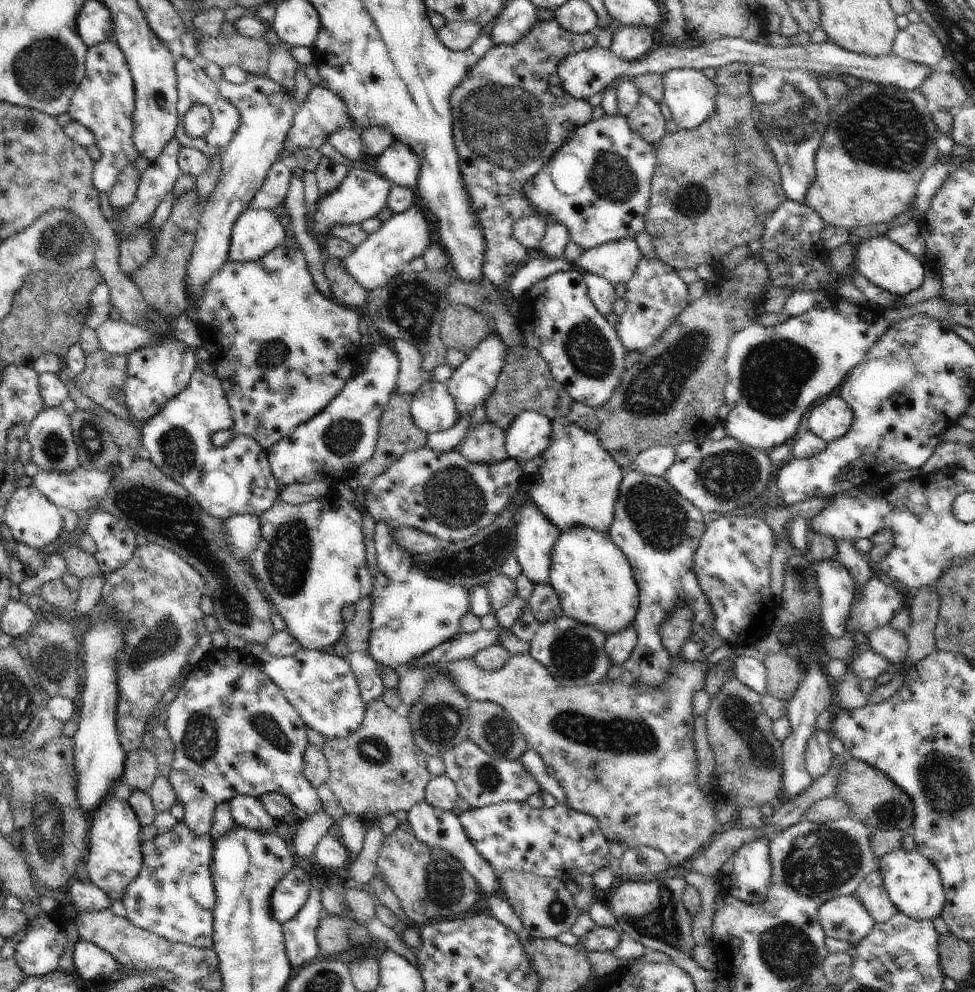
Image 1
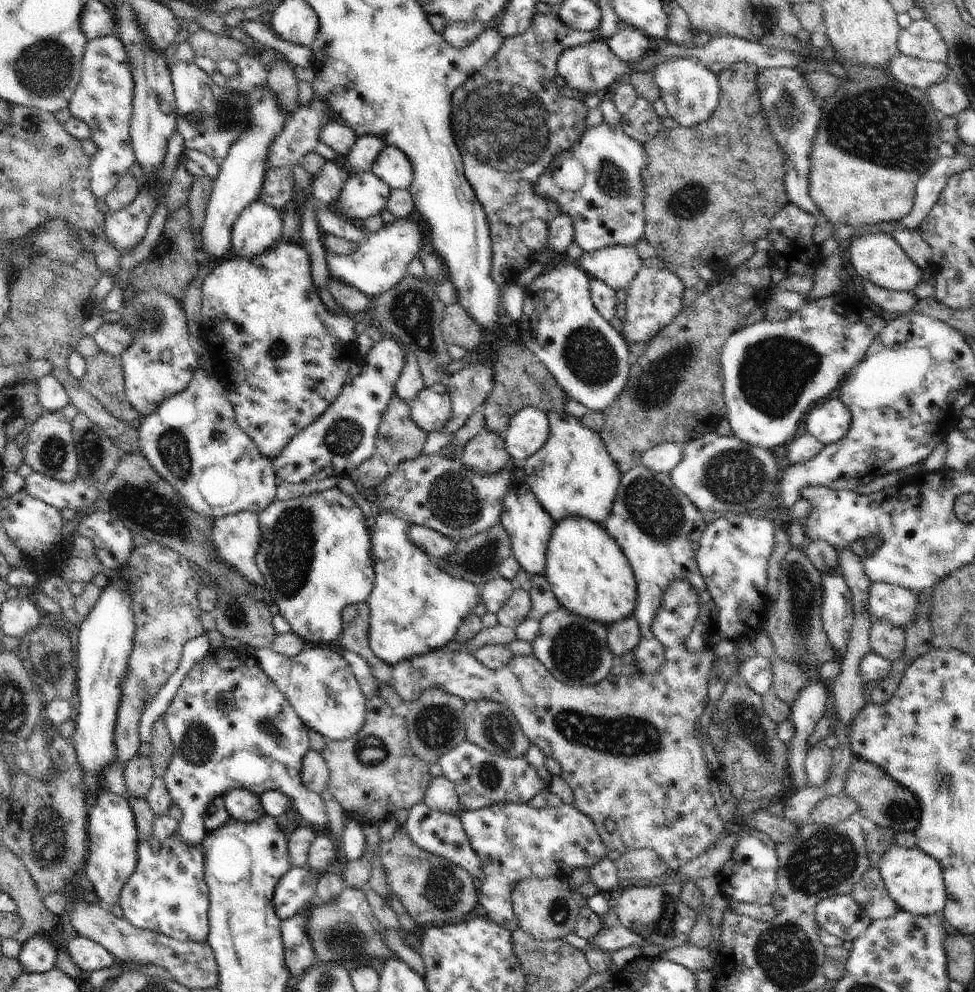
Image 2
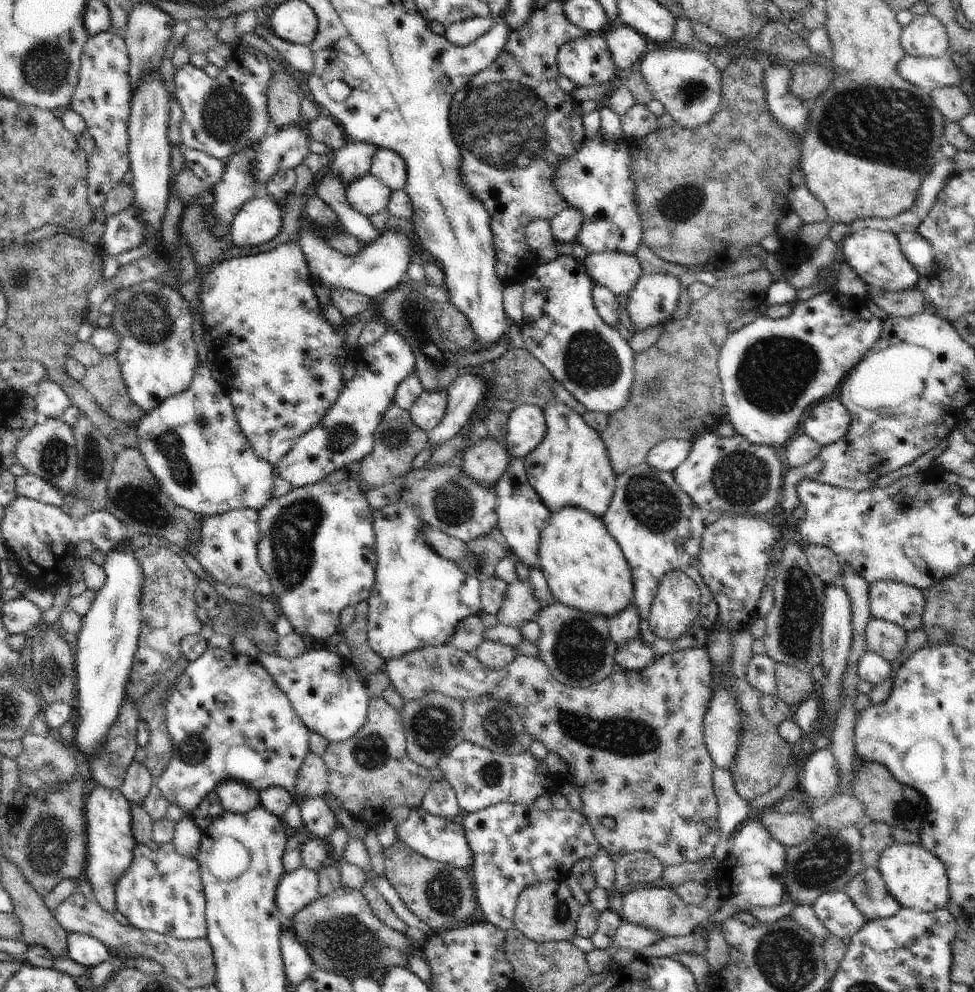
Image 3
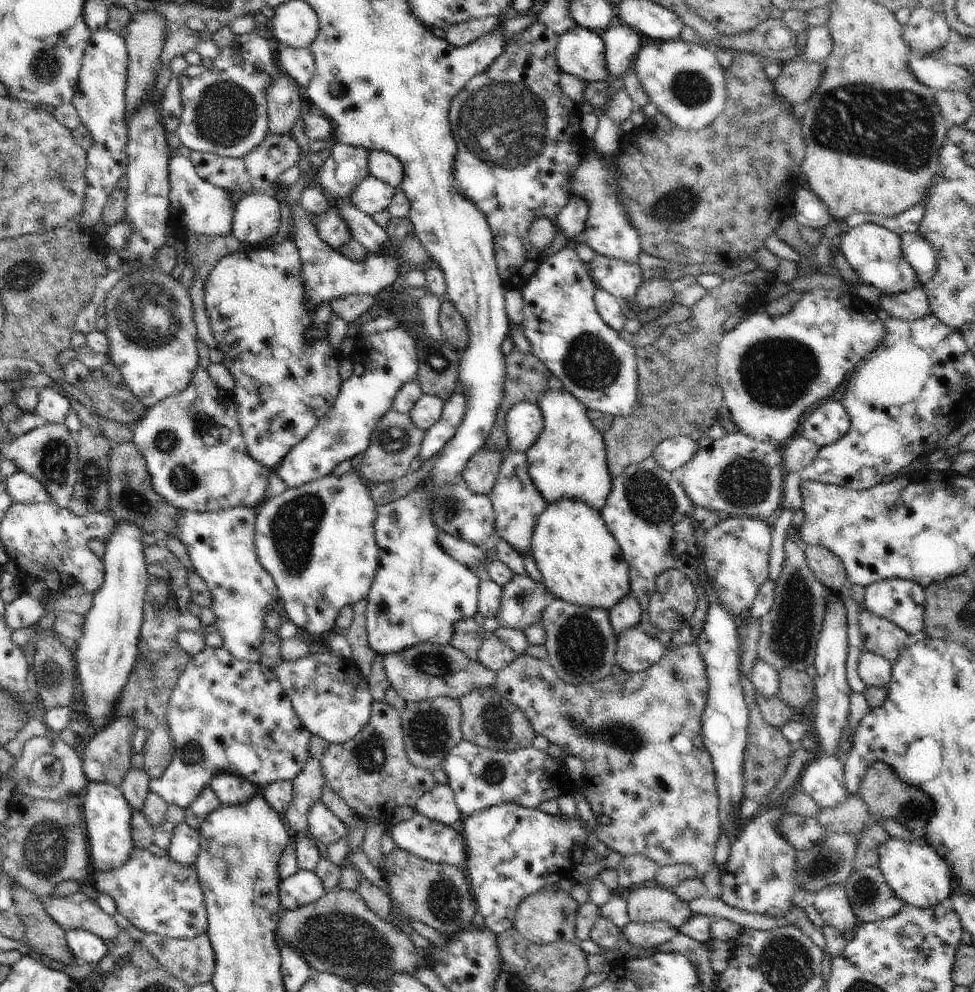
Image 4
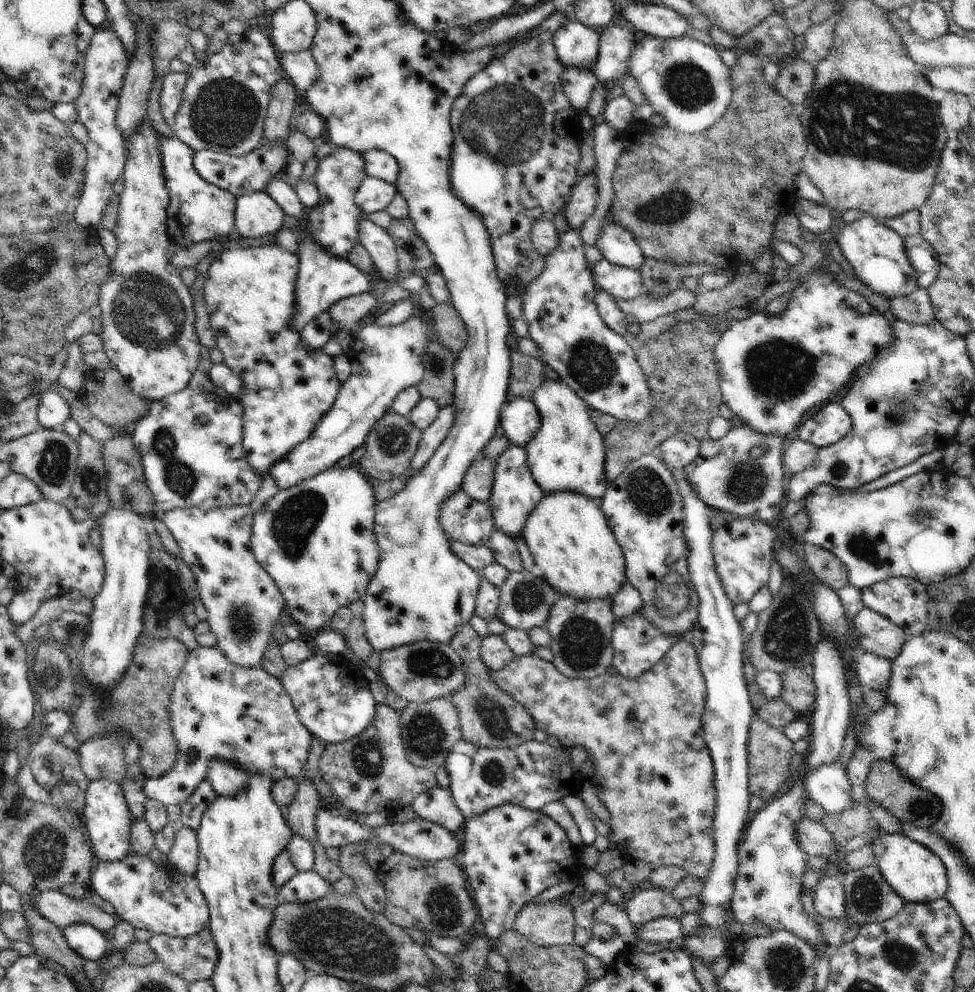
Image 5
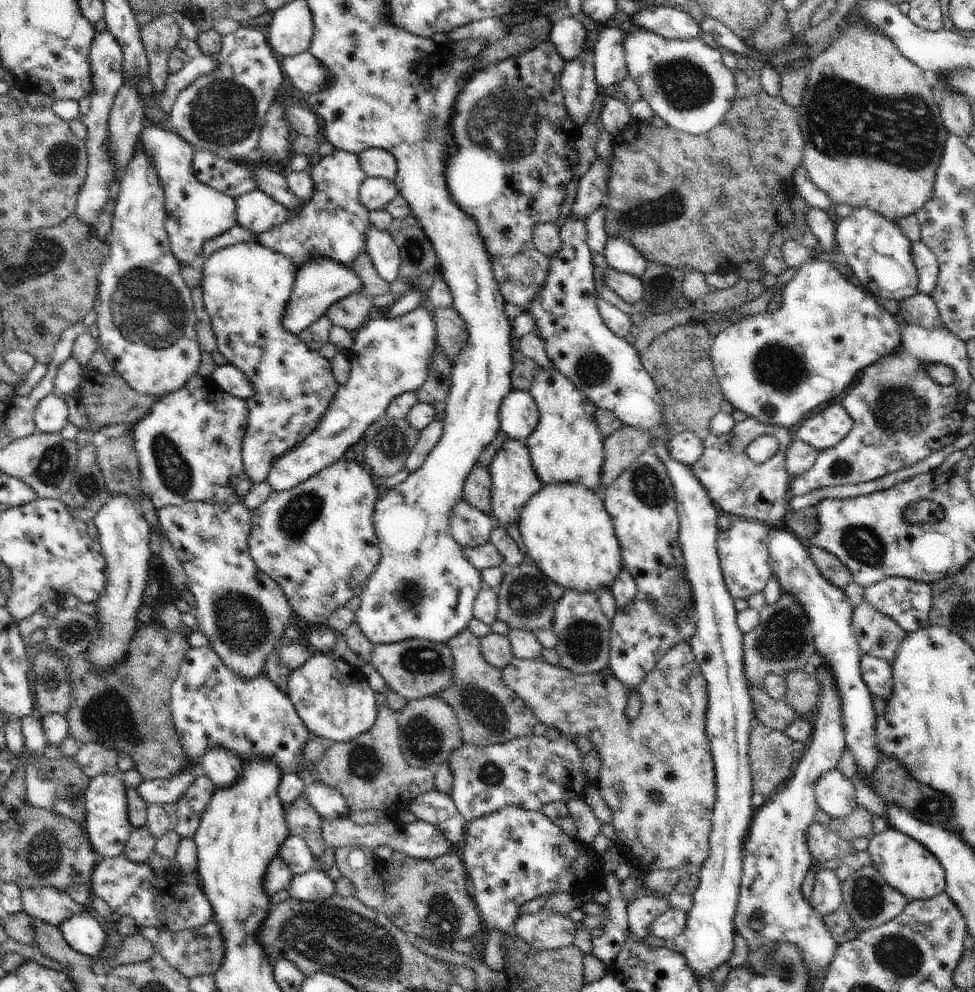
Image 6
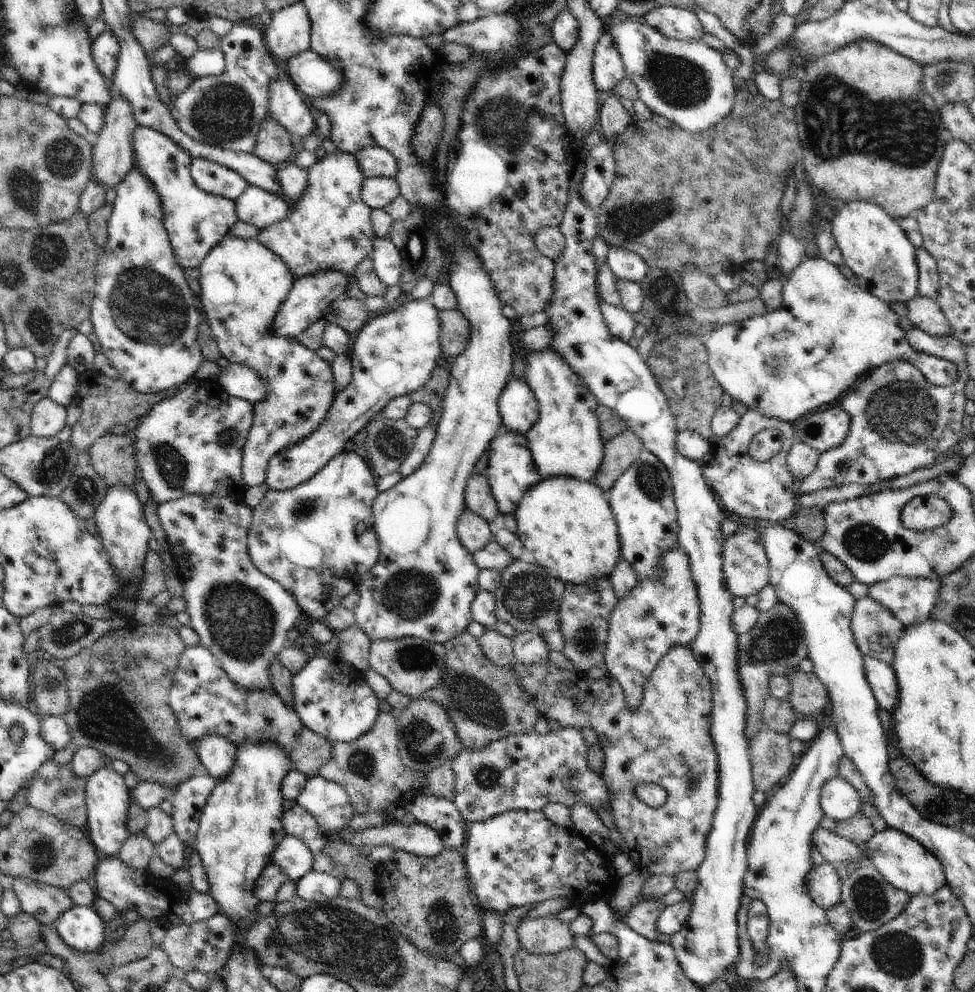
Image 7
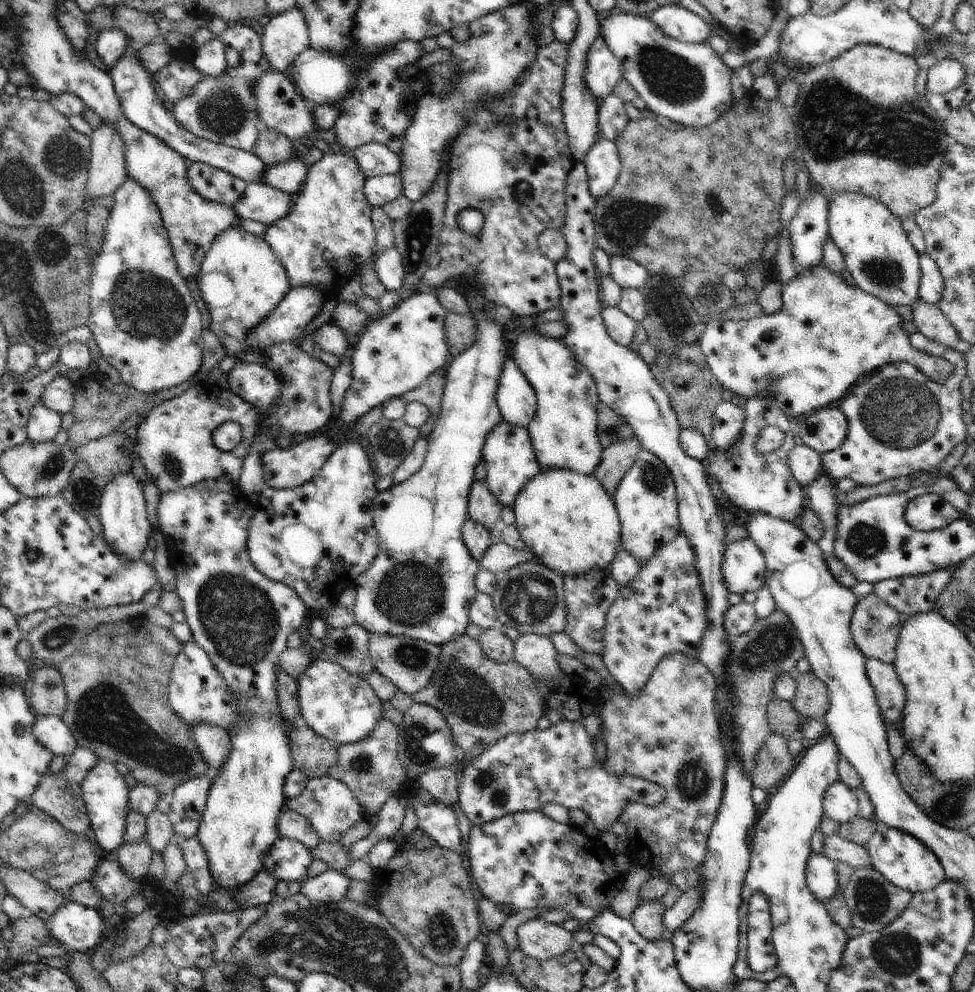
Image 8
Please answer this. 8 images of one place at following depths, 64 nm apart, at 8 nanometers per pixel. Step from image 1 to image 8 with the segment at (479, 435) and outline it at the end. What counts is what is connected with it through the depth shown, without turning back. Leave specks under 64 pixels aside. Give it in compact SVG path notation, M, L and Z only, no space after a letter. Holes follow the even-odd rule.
M474 480L468 498L468 512L472 520L491 531L496 522L501 520L502 509L502 504L496 500L488 484L482 480Z

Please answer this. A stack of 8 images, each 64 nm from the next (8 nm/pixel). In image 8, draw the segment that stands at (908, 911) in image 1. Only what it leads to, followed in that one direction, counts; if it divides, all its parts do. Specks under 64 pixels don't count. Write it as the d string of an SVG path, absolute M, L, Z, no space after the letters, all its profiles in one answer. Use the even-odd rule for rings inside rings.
M881 828L866 844L870 855L870 862L886 880L894 886L910 890L910 892L930 892L940 886L945 879L945 870L940 859L917 838L897 828Z

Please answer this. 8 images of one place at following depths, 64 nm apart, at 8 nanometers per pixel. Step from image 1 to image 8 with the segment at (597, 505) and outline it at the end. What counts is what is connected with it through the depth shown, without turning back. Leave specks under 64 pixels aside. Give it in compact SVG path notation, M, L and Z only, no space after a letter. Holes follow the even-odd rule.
M531 328L524 329L524 334L517 336L510 352L536 393L536 414L529 424L528 434L540 470L572 470L592 476L603 451L598 438L596 412L596 405L601 400L594 378L562 340L546 338Z

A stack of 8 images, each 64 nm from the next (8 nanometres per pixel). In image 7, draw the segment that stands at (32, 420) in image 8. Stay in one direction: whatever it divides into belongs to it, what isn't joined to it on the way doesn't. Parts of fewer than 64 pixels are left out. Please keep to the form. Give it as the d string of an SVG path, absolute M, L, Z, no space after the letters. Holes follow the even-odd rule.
M50 398L40 400L31 413L31 436L56 437L66 427L66 411L66 407L55 404Z

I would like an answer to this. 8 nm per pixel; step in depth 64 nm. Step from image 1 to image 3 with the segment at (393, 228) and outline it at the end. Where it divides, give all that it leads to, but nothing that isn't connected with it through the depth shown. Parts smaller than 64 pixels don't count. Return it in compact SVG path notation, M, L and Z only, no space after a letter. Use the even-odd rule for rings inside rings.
M303 216L302 228L295 241L306 256L312 280L316 278L324 288L329 288L331 291L336 288L338 290L352 290L352 292L358 292L358 294L374 299L386 295L405 280L405 272L414 252L412 244L415 241L410 240L406 234L402 234L398 230L381 232L376 240L363 245L360 254L352 257L344 256L336 249L330 248L330 245L319 233L319 229L313 233L310 228L309 220Z

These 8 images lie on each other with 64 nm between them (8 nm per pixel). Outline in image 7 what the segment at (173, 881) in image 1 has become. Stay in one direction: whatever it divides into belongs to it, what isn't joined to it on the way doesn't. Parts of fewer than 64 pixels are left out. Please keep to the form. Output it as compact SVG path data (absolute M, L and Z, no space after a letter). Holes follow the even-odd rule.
M117 856L101 857L91 882L100 898L114 905L118 913L134 907L142 919L159 924L166 930L180 924L192 925L194 922L210 919L219 912L216 900L209 893L200 894L196 890L192 893L181 892L172 880L156 879L148 870L131 870Z

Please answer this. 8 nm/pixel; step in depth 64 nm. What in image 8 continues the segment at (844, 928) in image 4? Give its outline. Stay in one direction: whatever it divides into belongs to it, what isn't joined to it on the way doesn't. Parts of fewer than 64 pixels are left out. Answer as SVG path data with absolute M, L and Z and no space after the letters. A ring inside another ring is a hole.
M812 853L806 864L806 884L816 900L822 904L832 900L838 892L838 881L836 862L824 853Z

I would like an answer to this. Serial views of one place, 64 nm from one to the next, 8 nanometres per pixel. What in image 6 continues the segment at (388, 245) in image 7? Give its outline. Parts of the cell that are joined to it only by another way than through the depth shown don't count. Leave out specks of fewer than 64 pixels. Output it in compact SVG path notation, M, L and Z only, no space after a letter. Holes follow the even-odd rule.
M374 224L366 230L366 251L380 276L391 283L399 278L401 254L387 230L378 230Z

